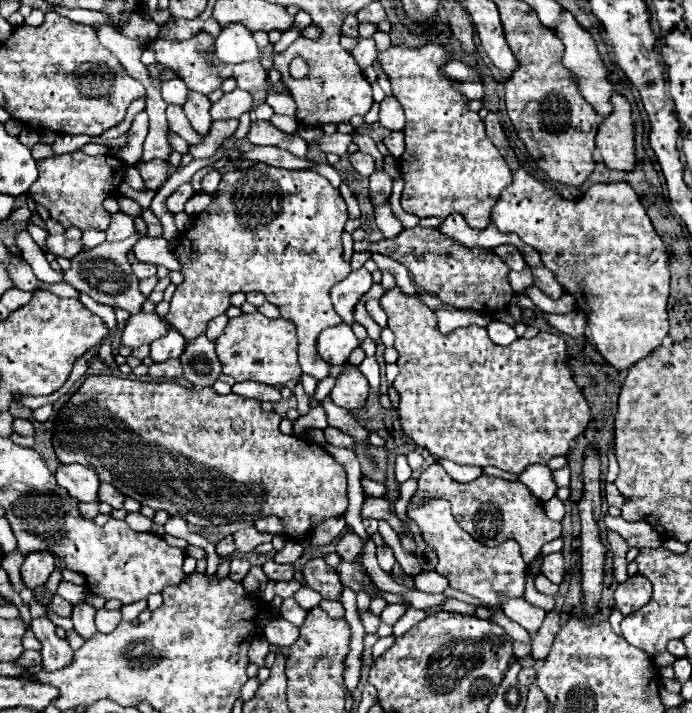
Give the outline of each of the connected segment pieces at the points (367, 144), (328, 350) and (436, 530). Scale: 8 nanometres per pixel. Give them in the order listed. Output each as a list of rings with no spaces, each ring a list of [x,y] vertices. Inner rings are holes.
[[[356,132],[356,134],[352,136],[352,140],[358,144],[358,148],[360,148],[362,152],[366,152],[366,154],[370,154],[370,156],[376,158],[376,172],[380,172],[380,170],[382,170],[382,154],[378,152],[376,142],[374,142],[368,134],[360,134],[360,132]]]
[[[338,324],[326,328],[318,336],[318,354],[330,364],[344,364],[354,348],[358,348],[358,340],[348,324]]]
[[[430,500],[424,506],[408,504],[408,516],[418,522],[424,542],[430,544],[438,554],[436,572],[450,580],[450,586],[462,590],[474,598],[480,598],[488,606],[498,606],[504,596],[516,598],[524,594],[524,578],[526,578],[526,562],[522,560],[520,546],[514,540],[506,540],[500,546],[488,548],[478,544],[468,532],[464,532],[452,512],[448,500]]]

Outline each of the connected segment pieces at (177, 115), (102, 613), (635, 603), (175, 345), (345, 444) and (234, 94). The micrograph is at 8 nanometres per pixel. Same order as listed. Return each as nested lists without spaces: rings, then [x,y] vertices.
[[[168,106],[168,126],[174,134],[182,136],[184,140],[188,140],[190,144],[198,144],[204,140],[204,136],[196,134],[196,130],[190,126],[188,118],[184,116],[184,112],[180,110],[180,106]]]
[[[102,608],[102,610],[96,612],[96,628],[100,632],[114,630],[120,624],[120,620],[122,620],[120,610],[106,610],[106,608]]]
[[[640,574],[632,576],[624,584],[618,584],[614,598],[616,598],[616,608],[624,616],[628,616],[640,610],[644,604],[648,604],[648,600],[652,598],[652,584],[648,578]]]
[[[170,330],[164,338],[154,340],[150,346],[152,346],[150,358],[154,362],[164,362],[170,358],[180,358],[186,348],[186,340],[184,340],[184,336],[180,336],[180,332]]]
[[[328,426],[328,428],[324,430],[324,436],[326,436],[326,440],[328,440],[330,444],[334,444],[334,446],[342,446],[342,448],[352,448],[352,446],[354,446],[354,438],[352,438],[352,436],[348,436],[348,434],[344,434],[342,430],[332,428],[332,426]]]
[[[232,90],[228,94],[224,94],[216,104],[212,104],[212,118],[240,118],[244,112],[248,112],[252,108],[252,94],[246,90]]]

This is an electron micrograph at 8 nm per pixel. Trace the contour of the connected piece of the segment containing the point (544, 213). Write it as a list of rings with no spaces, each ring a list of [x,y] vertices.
[[[518,168],[512,176],[512,184],[508,188],[504,188],[504,192],[500,194],[500,200],[494,204],[492,208],[492,214],[490,214],[490,220],[492,224],[500,230],[500,232],[506,232],[506,234],[518,234],[522,242],[526,242],[528,246],[536,248],[542,256],[542,262],[548,270],[552,270],[556,274],[556,280],[566,288],[566,292],[570,292],[576,302],[578,302],[578,308],[584,310],[588,314],[588,340],[590,344],[602,354],[602,358],[612,364],[614,368],[618,370],[628,370],[632,364],[636,364],[638,360],[646,358],[652,350],[656,350],[662,340],[668,336],[668,294],[670,294],[670,270],[668,270],[668,252],[666,252],[666,246],[662,242],[662,238],[656,234],[644,206],[640,204],[640,198],[638,194],[632,190],[630,184],[626,182],[616,182],[616,184],[592,184],[590,190],[576,202],[570,202],[562,196],[558,196],[554,190],[548,188],[545,183],[534,176],[524,172],[522,168]]]

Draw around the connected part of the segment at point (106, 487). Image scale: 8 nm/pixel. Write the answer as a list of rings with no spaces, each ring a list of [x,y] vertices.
[[[100,484],[100,502],[106,502],[114,510],[118,510],[118,508],[122,508],[124,496],[112,484]]]

